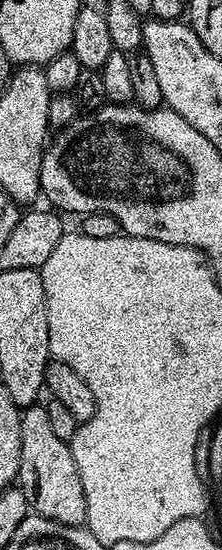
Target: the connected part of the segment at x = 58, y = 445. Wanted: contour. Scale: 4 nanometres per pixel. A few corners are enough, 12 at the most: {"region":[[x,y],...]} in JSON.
{"region":[[21,411],[17,483],[34,512],[72,527],[87,497],[47,417]]}

